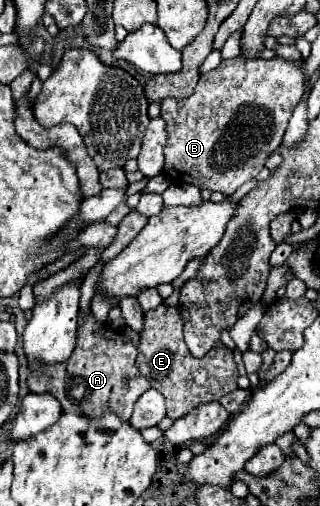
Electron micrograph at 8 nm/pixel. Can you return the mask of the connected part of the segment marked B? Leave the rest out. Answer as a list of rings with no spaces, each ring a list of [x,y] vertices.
[[[238,56],[232,60],[222,60],[218,68],[202,74],[194,94],[186,100],[162,100],[160,116],[166,120],[168,128],[164,174],[170,176],[172,182],[194,184],[198,188],[218,190],[228,196],[234,194],[244,182],[256,178],[256,174],[264,168],[266,158],[280,146],[292,110],[304,94],[304,76],[300,66],[300,60],[284,60],[278,56],[272,60]]]

